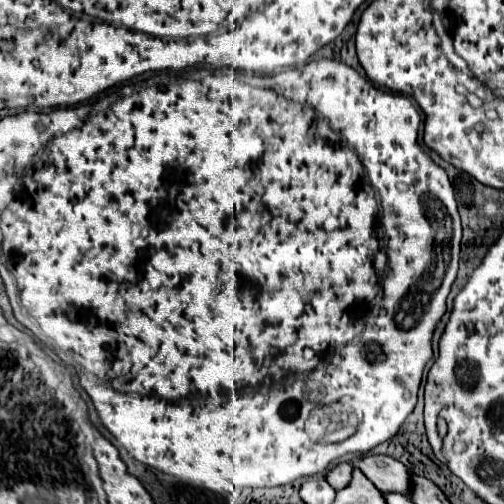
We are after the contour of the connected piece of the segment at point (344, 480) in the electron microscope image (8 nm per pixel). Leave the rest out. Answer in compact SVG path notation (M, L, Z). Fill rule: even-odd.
M341 463L341 465L337 465L335 469L331 469L331 471L327 473L327 481L329 481L329 485L331 485L333 489L339 491L339 489L343 489L343 487L349 485L351 473L353 473L353 465L351 465L351 463Z

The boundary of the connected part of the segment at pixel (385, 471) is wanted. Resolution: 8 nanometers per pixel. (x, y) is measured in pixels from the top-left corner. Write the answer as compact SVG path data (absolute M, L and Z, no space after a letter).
M365 455L351 461L359 467L383 493L401 493L411 495L411 471L397 459L389 455Z

